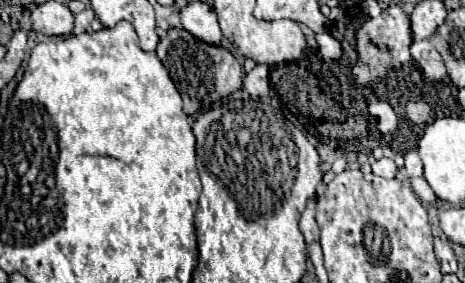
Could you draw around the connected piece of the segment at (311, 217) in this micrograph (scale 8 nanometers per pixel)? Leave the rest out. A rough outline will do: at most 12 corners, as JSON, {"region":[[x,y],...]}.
{"region":[[315,199],[307,203],[299,229],[307,245],[319,239]]}

